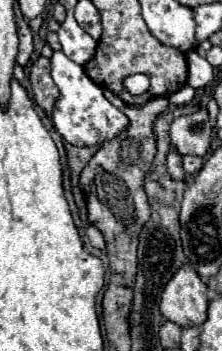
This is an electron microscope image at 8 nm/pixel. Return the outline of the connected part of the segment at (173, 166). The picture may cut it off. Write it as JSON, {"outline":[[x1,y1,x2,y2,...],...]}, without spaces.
{"outline":[[172,148,168,154,168,174,172,176,172,180,184,180,186,172,182,168,182,156]]}

